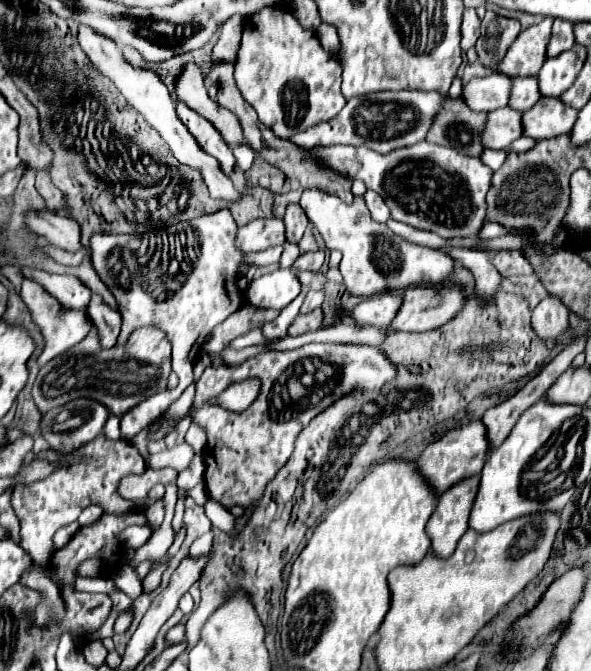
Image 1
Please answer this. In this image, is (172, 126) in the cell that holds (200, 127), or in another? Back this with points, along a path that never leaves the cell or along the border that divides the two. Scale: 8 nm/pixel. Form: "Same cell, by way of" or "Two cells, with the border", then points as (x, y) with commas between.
Two cells, with the border (175, 99), (176, 111), (181, 122), (195, 136), (199, 146), (208, 155), (216, 158), (223, 172), (231, 177)

